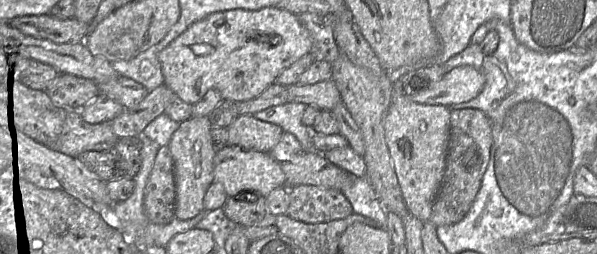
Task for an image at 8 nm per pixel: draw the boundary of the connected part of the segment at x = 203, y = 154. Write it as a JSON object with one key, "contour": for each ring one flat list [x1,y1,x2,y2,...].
{"contour":[[191,117,182,122,173,134,169,148,174,164,174,179,176,186,175,217,189,220,204,211,204,197,210,185,214,182,214,156,210,130,212,124,209,117]]}

